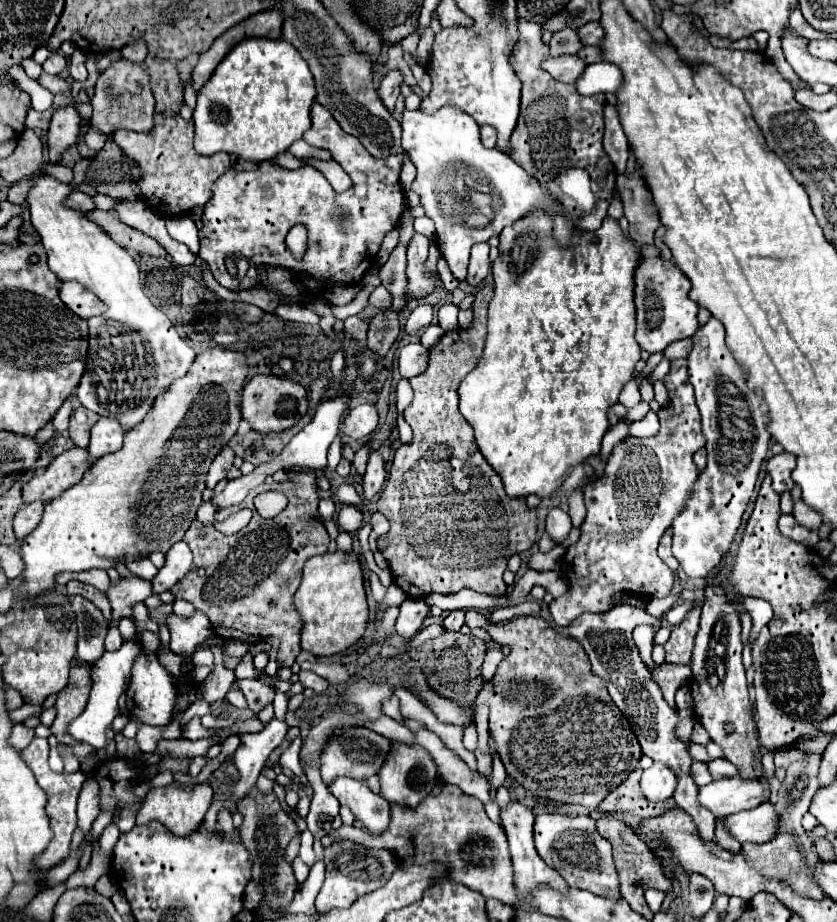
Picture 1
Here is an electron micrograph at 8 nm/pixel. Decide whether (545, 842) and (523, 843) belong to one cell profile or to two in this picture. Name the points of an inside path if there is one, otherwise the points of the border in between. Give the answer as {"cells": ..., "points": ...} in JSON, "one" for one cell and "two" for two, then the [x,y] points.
{"cells":"two","points":[[535,817],[533,837],[536,850],[540,858],[550,868],[556,870],[557,873],[560,873],[560,876],[565,878],[569,887]]}

